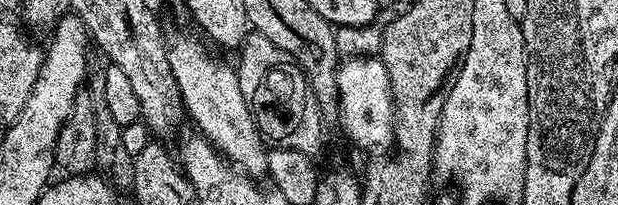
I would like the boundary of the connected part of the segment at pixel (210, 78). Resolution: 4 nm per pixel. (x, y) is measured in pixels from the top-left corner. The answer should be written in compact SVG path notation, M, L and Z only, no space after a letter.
M191 35L170 36L167 56L177 89L183 98L183 109L188 120L196 123L198 134L209 140L223 158L252 177L266 176L268 148L253 121L253 113L241 93L239 76L234 66L226 67L214 59L206 47Z

